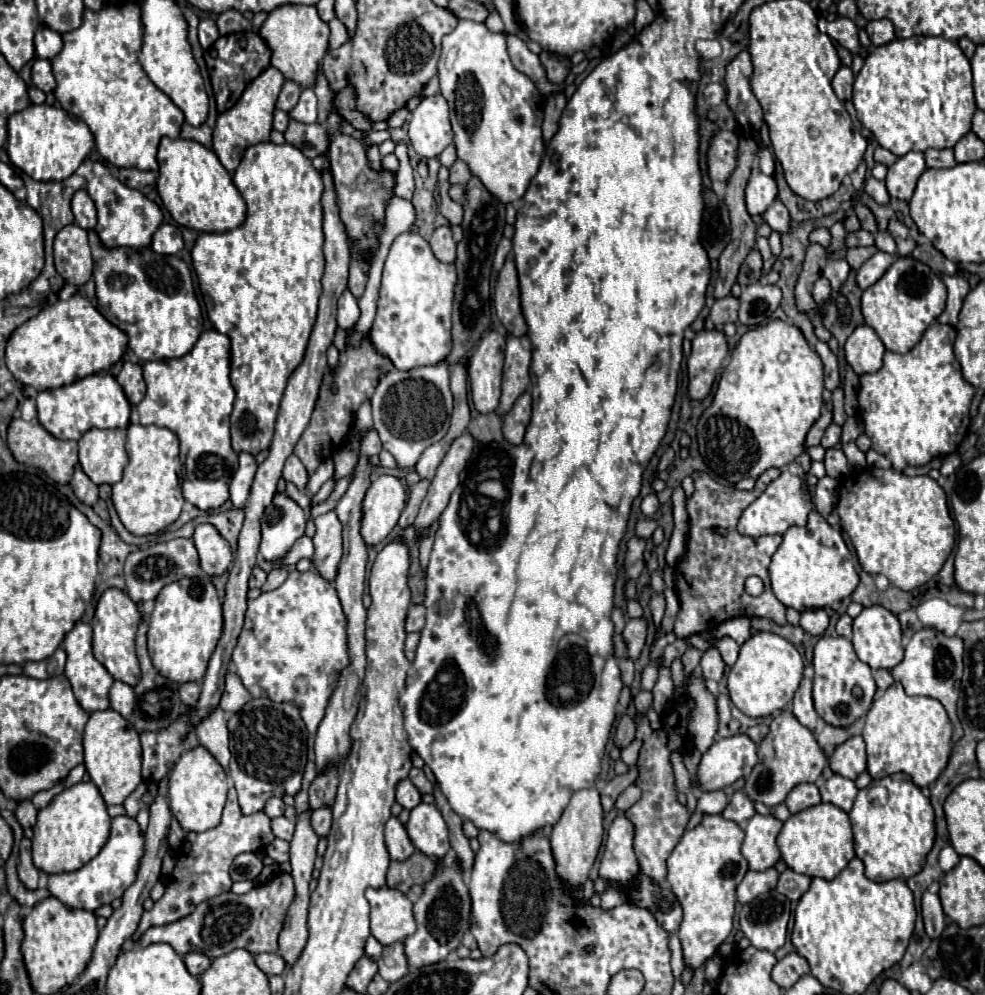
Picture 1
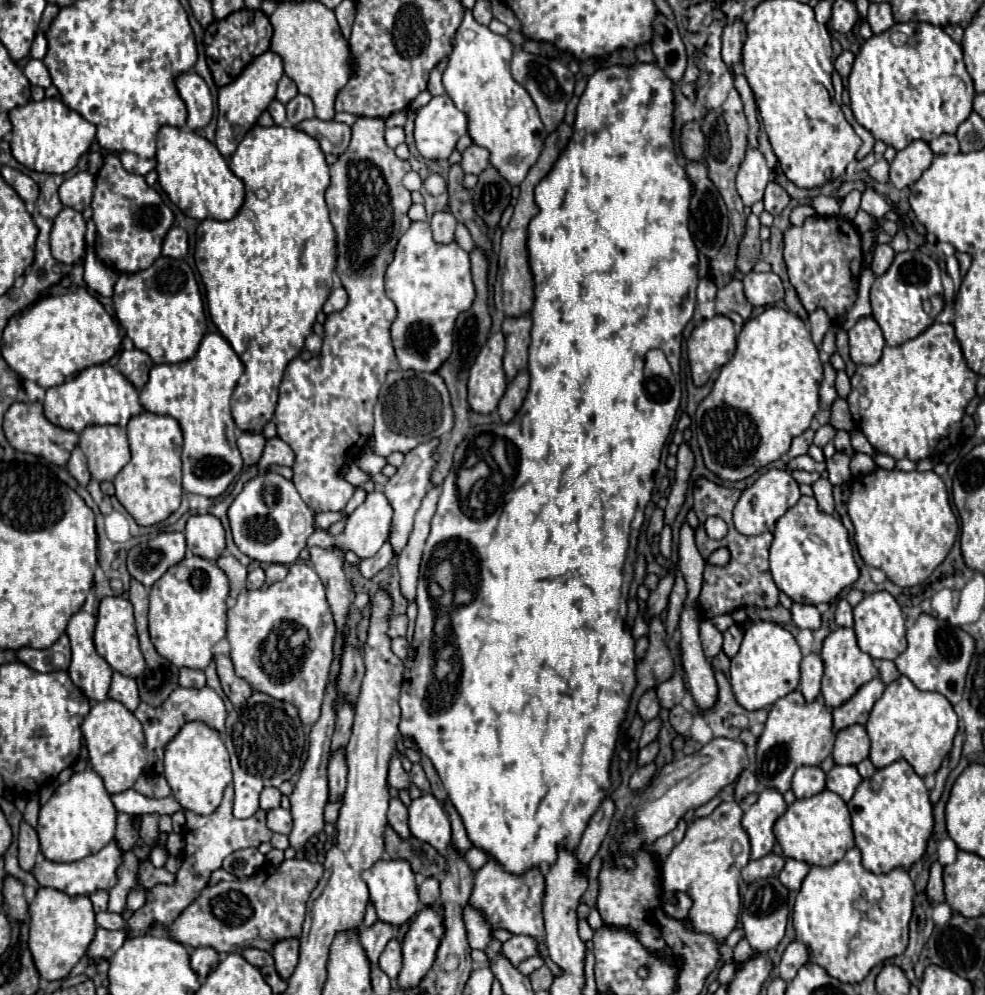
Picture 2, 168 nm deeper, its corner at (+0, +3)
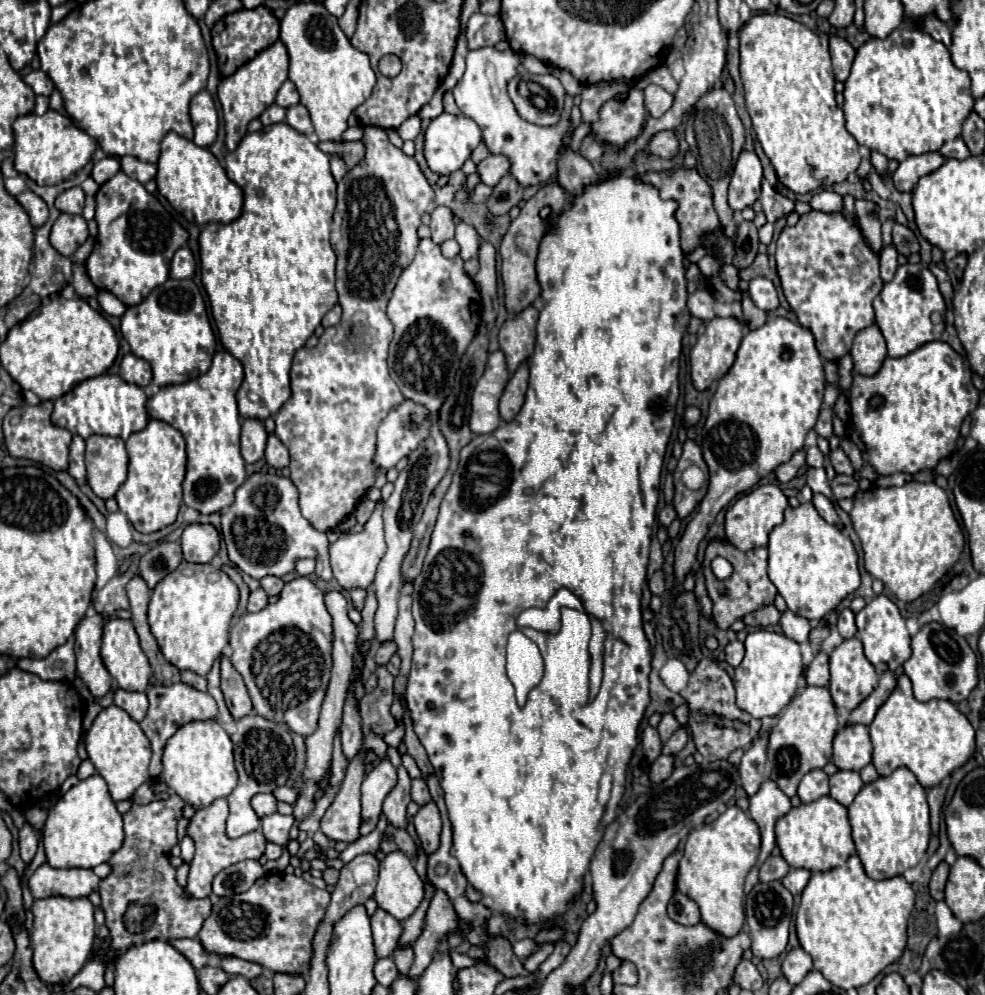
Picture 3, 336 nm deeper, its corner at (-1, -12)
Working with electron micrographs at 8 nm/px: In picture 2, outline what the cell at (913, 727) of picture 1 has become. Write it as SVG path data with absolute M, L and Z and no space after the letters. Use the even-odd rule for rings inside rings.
M905 675L885 687L883 695L873 705L865 727L871 739L869 759L877 769L905 759L919 777L931 775L941 767L957 733L953 705L941 693L919 691Z

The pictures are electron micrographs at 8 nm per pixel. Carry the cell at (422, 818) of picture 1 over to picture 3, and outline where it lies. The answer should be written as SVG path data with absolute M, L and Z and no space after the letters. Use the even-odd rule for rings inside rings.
M432 800L428 804L424 804L418 810L418 814L414 816L414 828L416 828L416 834L418 834L426 854L436 852L436 848L440 844L442 820L440 820L440 812Z

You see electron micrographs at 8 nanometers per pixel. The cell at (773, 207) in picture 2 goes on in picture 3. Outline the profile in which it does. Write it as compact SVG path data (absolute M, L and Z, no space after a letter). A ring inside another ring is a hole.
M762 180L762 194L760 194L760 202L762 202L762 210L768 218L768 222L776 222L782 216L788 216L794 210L794 202L788 200L786 196L778 194L768 180Z

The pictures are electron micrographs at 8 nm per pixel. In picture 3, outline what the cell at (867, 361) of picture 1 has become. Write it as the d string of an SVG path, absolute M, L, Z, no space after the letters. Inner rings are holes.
M874 324L860 330L854 338L850 354L854 360L854 372L874 376L886 358L886 342L880 328Z

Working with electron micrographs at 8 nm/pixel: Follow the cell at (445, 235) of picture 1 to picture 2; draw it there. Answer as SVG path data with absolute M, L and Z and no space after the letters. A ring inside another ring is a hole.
M439 211L431 217L431 231L433 231L433 239L437 243L451 243L455 237L455 225L457 225L457 219L449 213L449 211Z

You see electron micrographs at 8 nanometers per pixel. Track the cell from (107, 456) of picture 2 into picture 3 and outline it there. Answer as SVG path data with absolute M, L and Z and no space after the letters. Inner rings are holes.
M90 436L86 440L88 484L96 496L108 500L126 480L128 454L122 438Z

